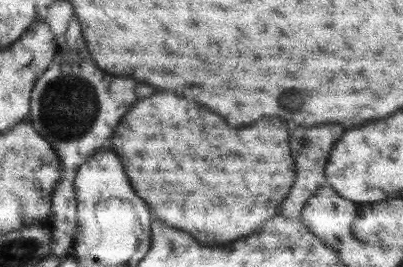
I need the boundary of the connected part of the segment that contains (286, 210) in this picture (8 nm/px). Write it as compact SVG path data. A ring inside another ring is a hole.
M324 124L324 126L312 126L312 128L296 128L294 132L288 134L288 146L290 146L290 156L296 164L296 176L288 192L288 198L282 200L282 216L298 219L306 200L325 183L324 165L330 149L334 147L342 132L344 130L338 124Z

